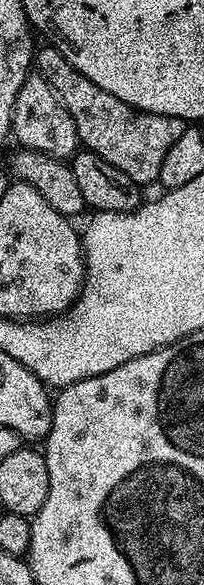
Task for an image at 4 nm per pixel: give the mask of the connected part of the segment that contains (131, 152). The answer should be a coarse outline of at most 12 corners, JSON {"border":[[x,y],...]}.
{"border":[[53,46],[36,72],[78,139],[154,184],[187,121],[142,112],[88,82]]}

